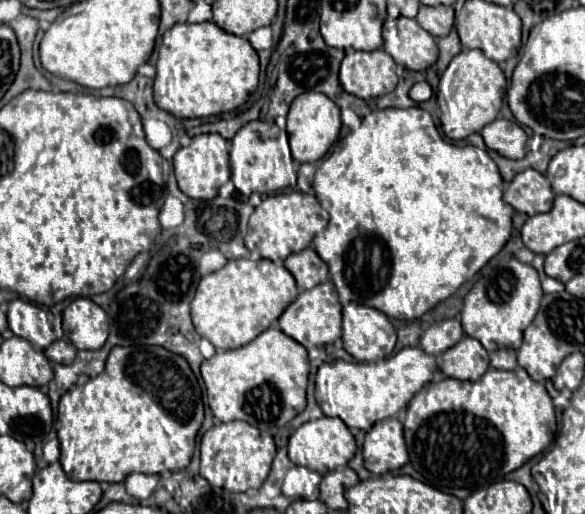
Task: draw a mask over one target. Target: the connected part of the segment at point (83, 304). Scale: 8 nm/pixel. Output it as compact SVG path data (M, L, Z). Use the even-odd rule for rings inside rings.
M75 298L63 310L63 330L77 350L99 350L109 334L109 318L89 298Z

